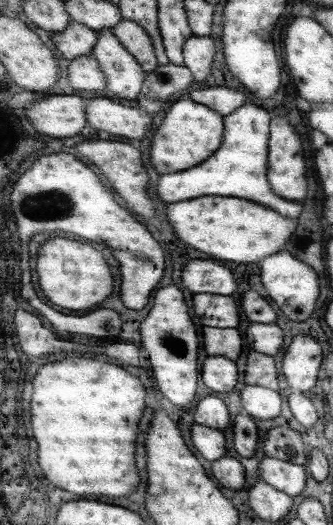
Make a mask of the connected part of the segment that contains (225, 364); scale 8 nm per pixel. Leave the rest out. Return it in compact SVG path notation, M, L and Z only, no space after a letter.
M207 356L201 366L201 379L205 387L211 391L230 391L237 383L235 362L225 357Z

